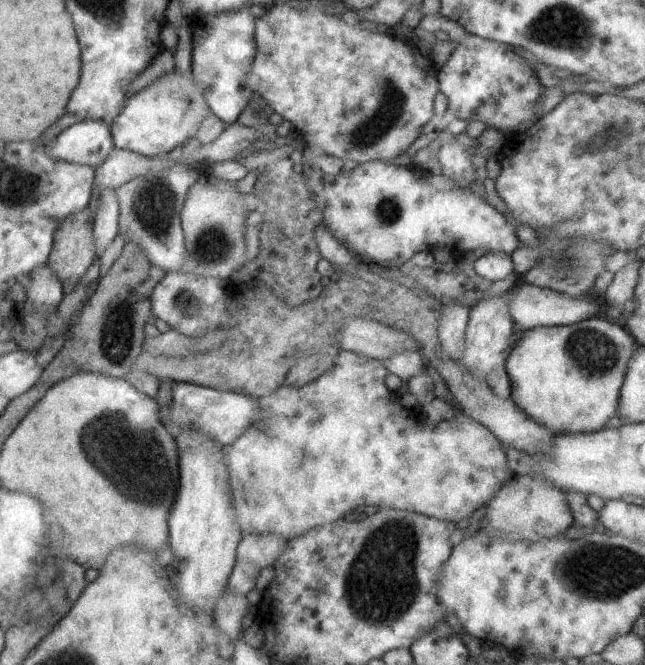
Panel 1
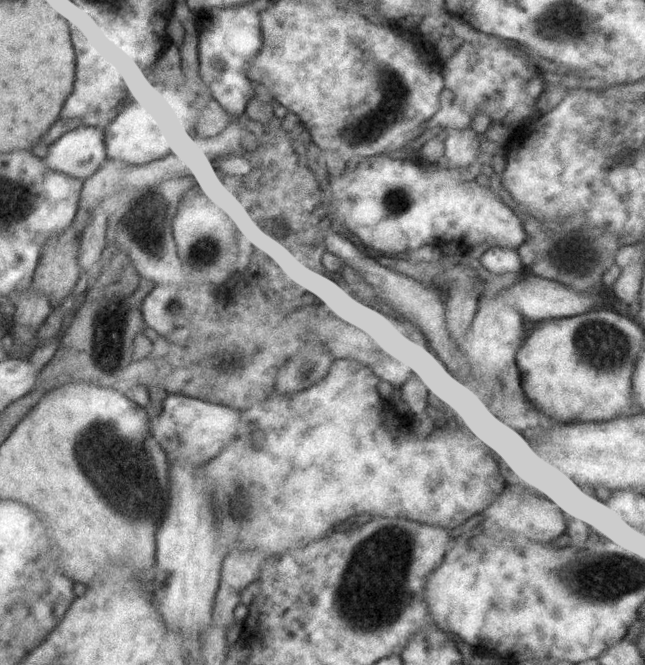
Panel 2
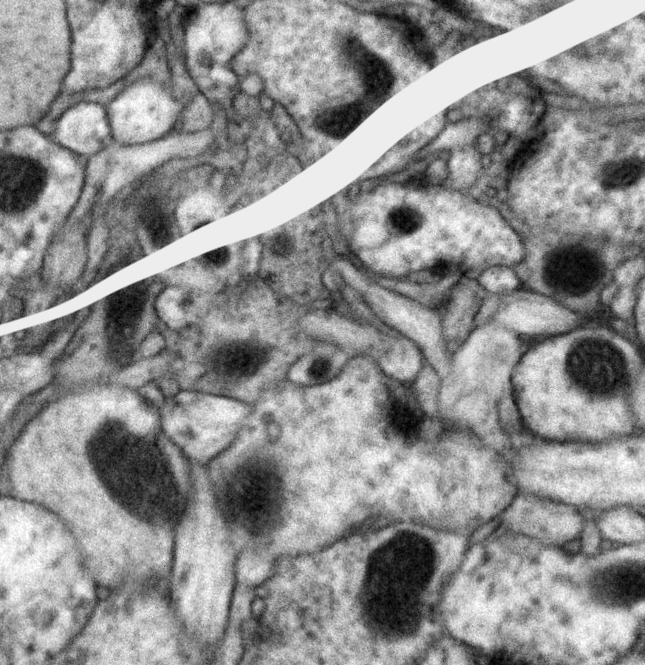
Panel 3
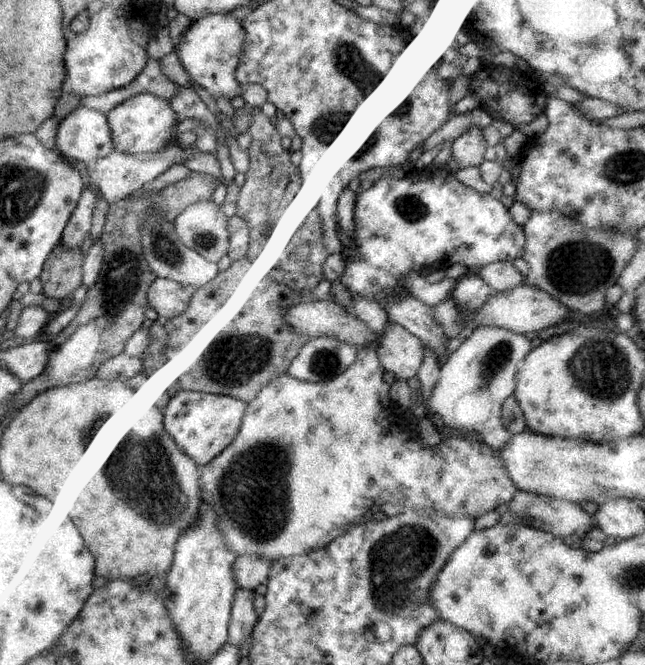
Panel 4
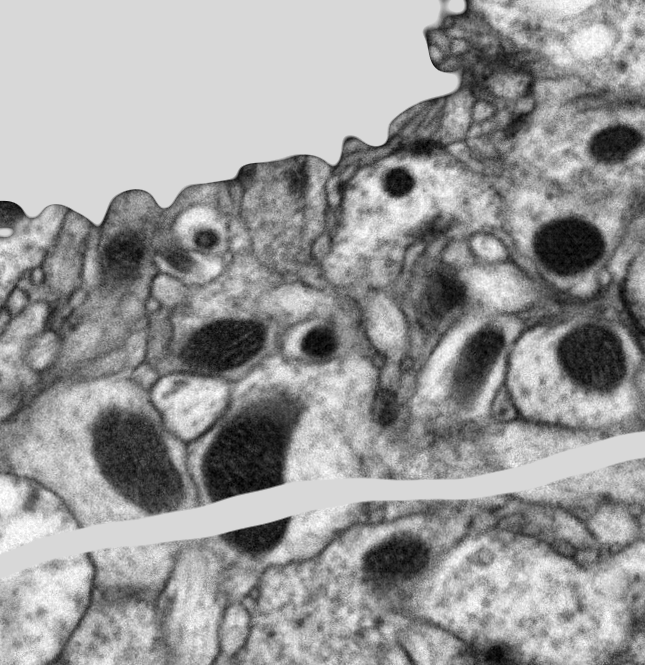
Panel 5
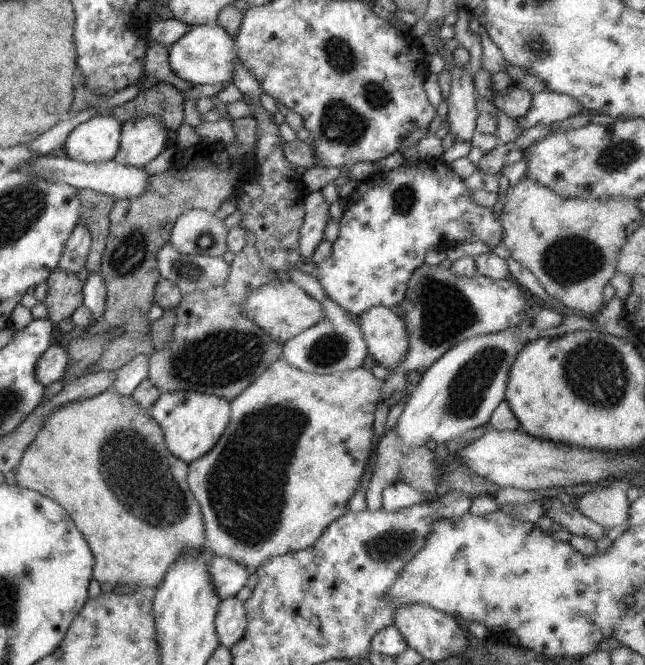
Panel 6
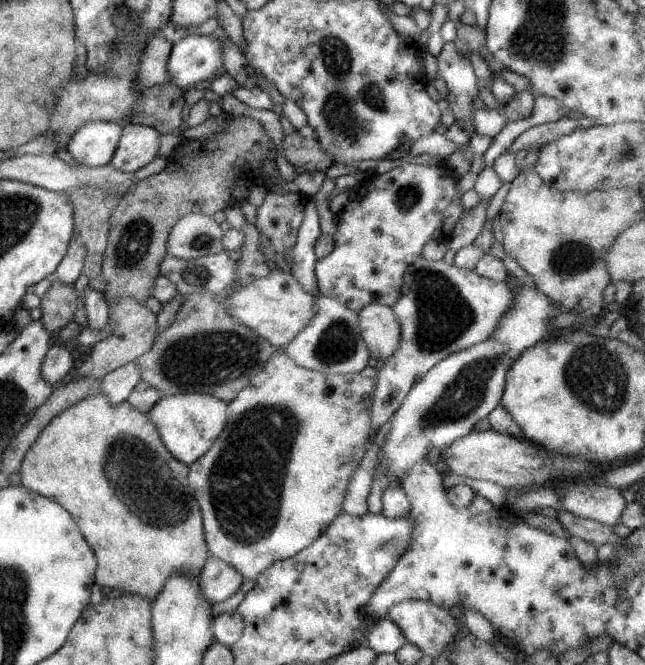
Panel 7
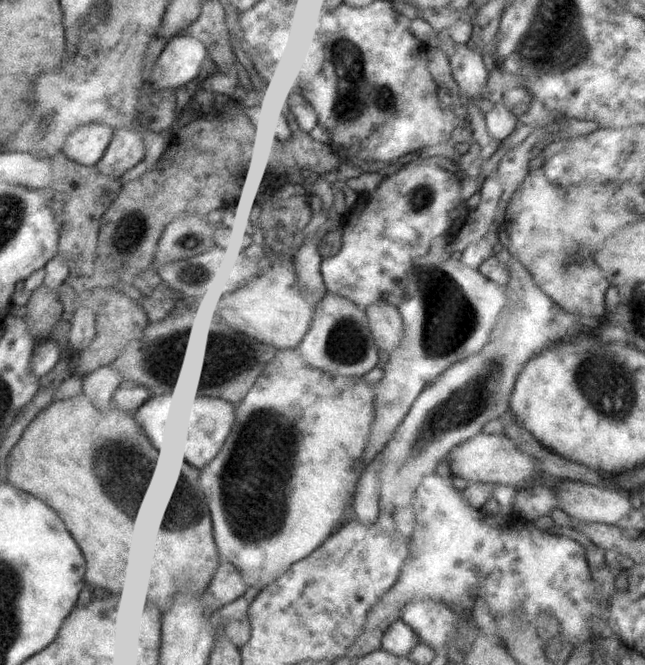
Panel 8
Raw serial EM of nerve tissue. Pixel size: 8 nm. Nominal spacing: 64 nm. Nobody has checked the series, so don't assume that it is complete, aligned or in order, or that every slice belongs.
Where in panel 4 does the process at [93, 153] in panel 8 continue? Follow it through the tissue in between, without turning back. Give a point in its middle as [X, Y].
[84, 135]

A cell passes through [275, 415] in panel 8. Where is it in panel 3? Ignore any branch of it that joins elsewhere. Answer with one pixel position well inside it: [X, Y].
[342, 448]

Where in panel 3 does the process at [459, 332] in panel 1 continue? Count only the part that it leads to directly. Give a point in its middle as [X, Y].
[460, 310]

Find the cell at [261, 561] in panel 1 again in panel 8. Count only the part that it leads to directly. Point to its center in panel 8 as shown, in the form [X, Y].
[226, 584]

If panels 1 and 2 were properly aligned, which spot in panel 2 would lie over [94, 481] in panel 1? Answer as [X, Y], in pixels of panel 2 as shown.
[85, 491]

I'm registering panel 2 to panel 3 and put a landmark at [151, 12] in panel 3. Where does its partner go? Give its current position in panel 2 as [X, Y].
[164, 20]

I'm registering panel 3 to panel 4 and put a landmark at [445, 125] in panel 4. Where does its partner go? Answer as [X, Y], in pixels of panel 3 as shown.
[441, 133]

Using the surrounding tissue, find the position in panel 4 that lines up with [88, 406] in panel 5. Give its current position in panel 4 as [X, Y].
[82, 414]

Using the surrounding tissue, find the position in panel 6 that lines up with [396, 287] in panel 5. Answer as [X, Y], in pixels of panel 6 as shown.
[400, 306]

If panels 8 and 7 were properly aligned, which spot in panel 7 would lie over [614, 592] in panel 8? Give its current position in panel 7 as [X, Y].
[606, 590]

